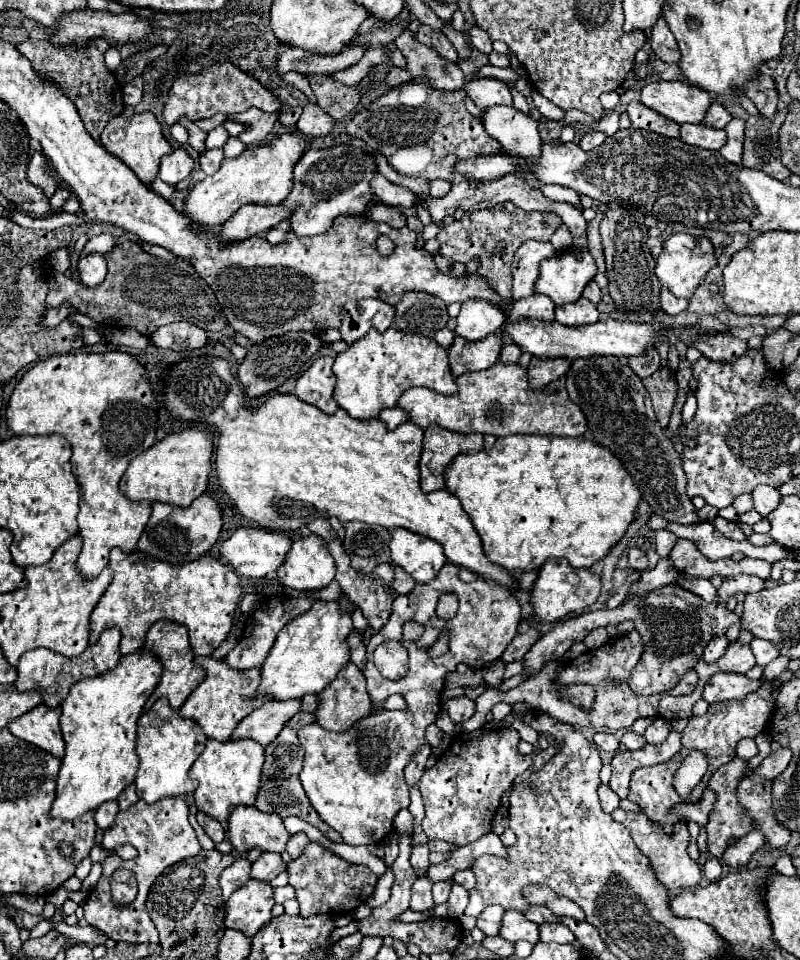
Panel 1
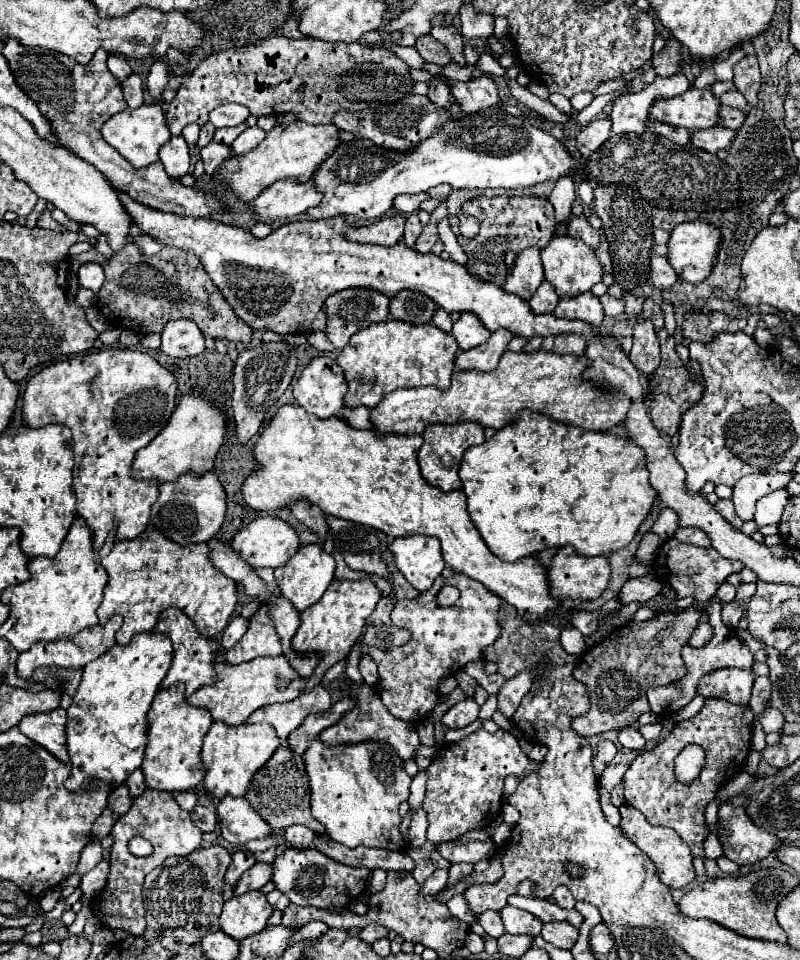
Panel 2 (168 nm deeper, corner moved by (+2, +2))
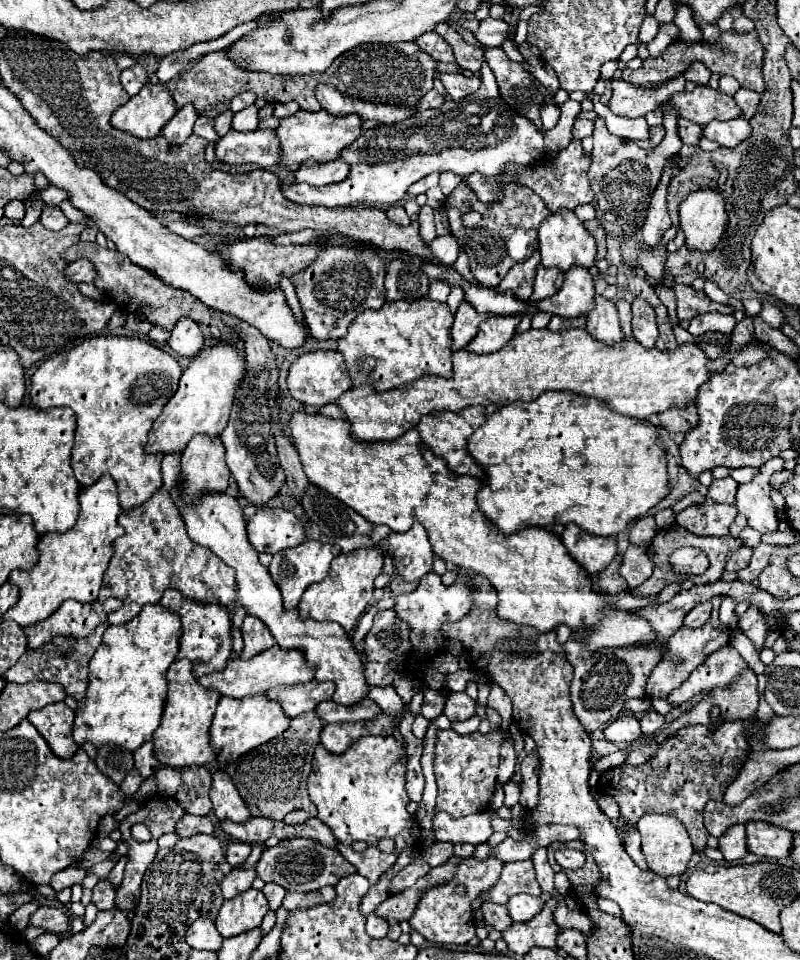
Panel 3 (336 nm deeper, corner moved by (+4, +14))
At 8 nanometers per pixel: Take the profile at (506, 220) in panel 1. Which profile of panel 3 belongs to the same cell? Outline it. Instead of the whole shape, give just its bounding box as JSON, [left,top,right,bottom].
[443,181,549,287]

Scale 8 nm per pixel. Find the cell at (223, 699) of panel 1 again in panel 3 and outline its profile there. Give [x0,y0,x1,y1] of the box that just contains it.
[197,645,313,699]

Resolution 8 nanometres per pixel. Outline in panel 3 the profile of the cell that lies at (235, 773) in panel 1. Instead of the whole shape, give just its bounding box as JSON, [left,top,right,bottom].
[209,695,289,769]

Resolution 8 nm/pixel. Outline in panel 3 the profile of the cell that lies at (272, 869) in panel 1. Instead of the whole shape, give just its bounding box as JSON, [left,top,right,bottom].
[221,867,257,899]

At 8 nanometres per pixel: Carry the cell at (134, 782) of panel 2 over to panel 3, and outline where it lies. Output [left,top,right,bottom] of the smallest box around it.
[135,743,159,777]

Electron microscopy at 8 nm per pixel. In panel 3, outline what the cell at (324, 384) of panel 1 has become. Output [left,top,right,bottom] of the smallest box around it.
[287,349,351,407]

